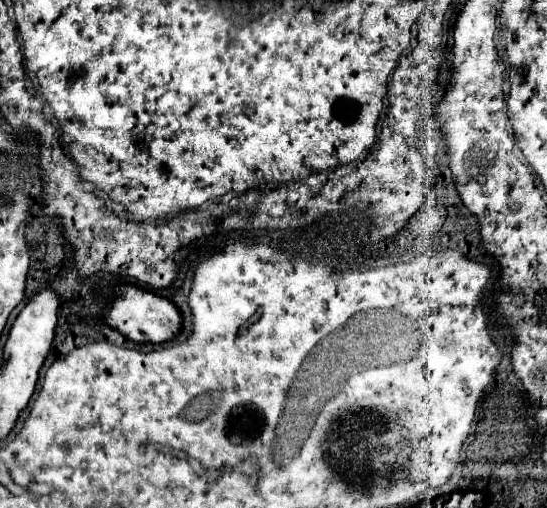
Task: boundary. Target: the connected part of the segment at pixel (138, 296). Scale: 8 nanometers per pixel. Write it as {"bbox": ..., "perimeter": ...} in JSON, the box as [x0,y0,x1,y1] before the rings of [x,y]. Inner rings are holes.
{"bbox":[105,287,183,343],"perimeter":[[[119,287],[119,293],[113,305],[105,311],[105,321],[135,343],[171,341],[181,331],[181,325],[183,325],[183,317],[175,307],[175,303],[137,287]]]}

